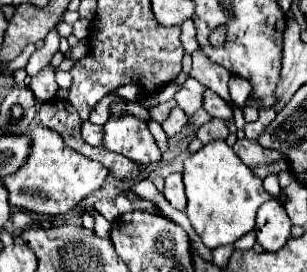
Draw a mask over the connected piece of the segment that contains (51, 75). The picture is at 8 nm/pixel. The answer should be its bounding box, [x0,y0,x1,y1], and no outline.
[29,67,59,103]

